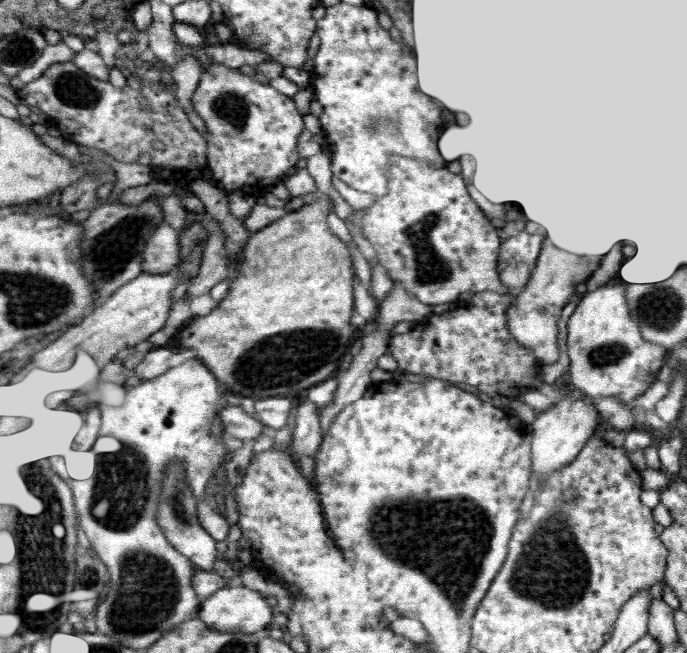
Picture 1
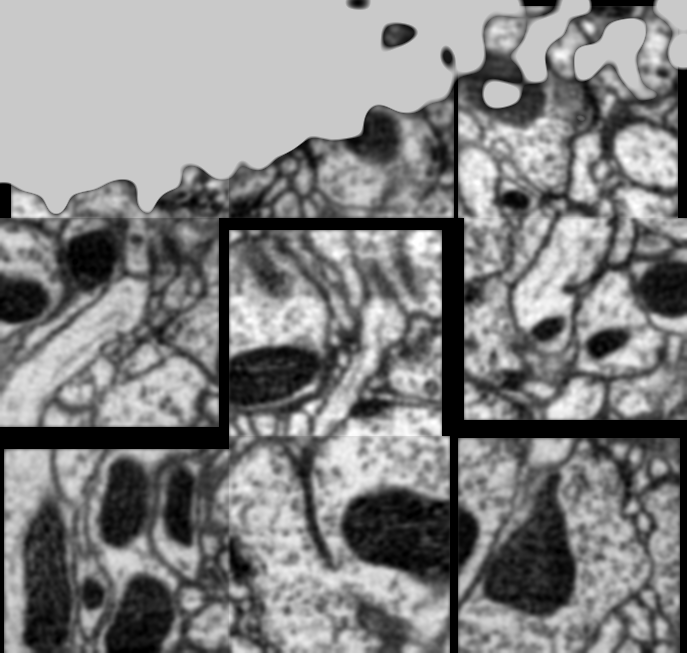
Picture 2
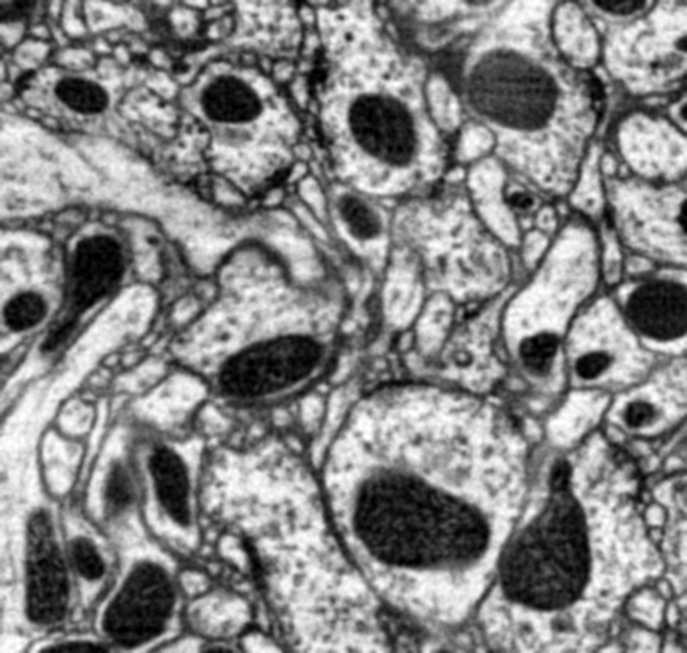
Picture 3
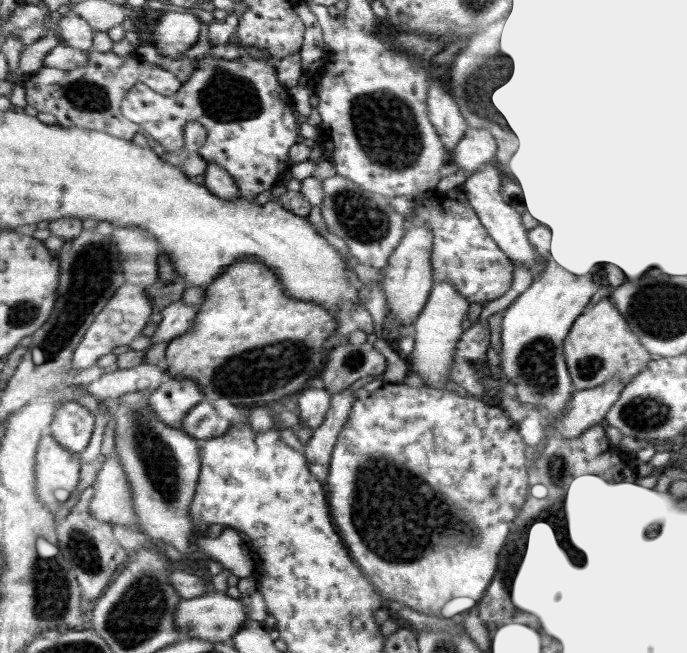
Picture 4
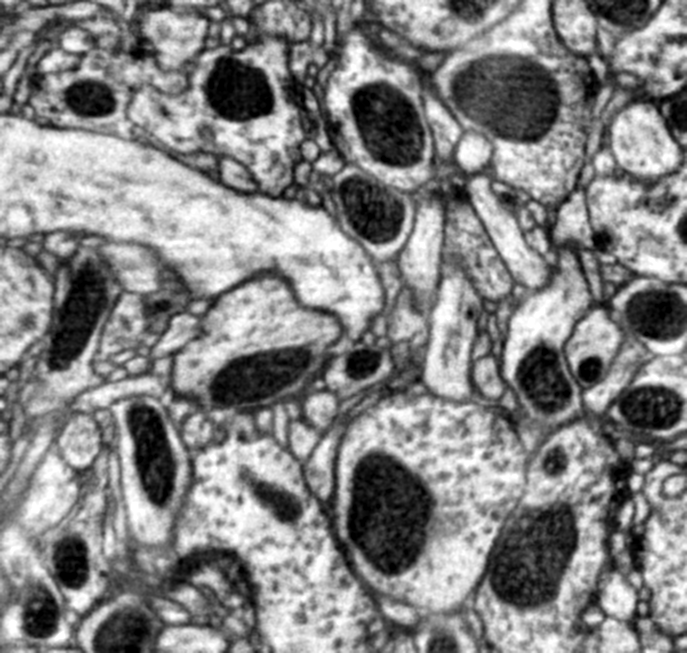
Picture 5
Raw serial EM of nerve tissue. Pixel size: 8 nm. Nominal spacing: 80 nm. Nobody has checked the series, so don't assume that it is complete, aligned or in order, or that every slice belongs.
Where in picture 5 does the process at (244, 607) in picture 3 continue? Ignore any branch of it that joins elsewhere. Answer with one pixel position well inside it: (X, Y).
(193, 647)

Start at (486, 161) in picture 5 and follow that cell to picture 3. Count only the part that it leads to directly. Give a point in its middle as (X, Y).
(475, 141)

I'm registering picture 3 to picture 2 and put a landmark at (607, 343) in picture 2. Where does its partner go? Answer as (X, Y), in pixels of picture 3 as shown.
(599, 361)

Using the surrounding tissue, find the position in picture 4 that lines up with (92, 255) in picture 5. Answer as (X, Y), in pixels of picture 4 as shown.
(92, 248)

